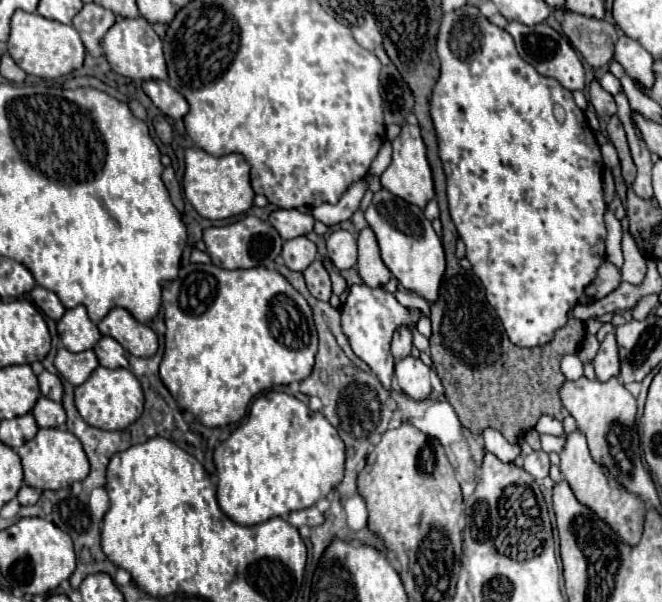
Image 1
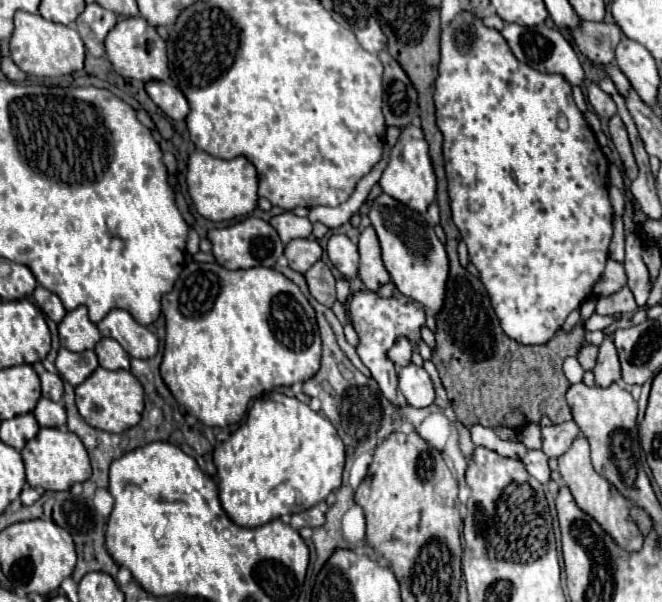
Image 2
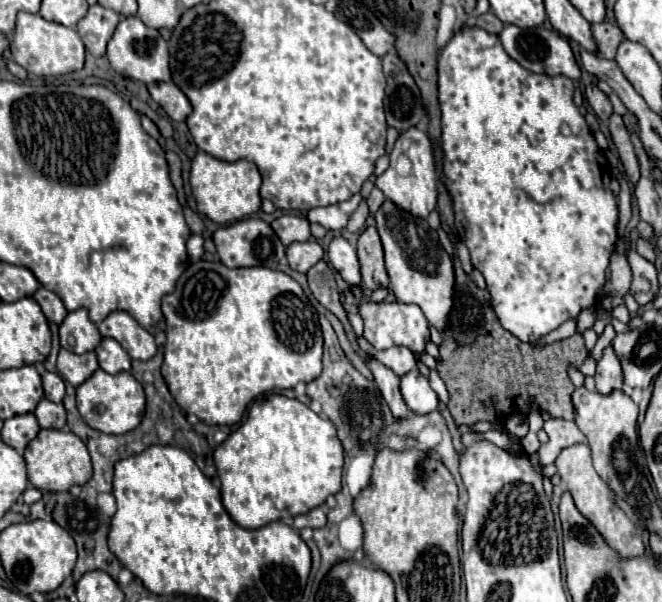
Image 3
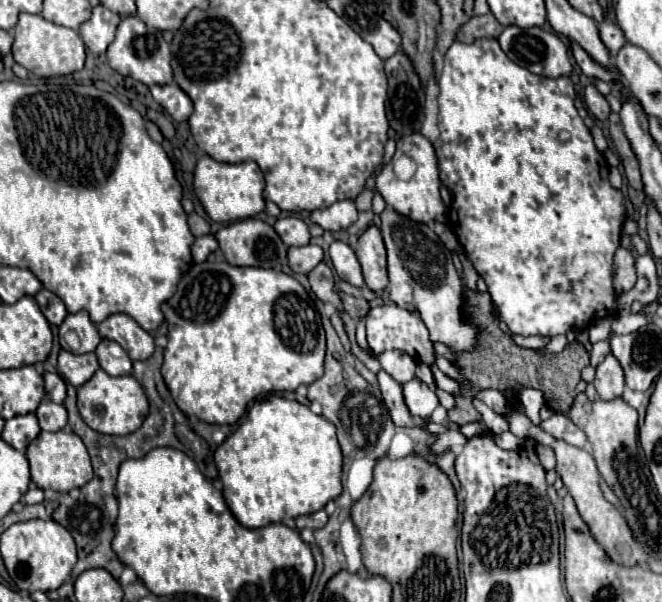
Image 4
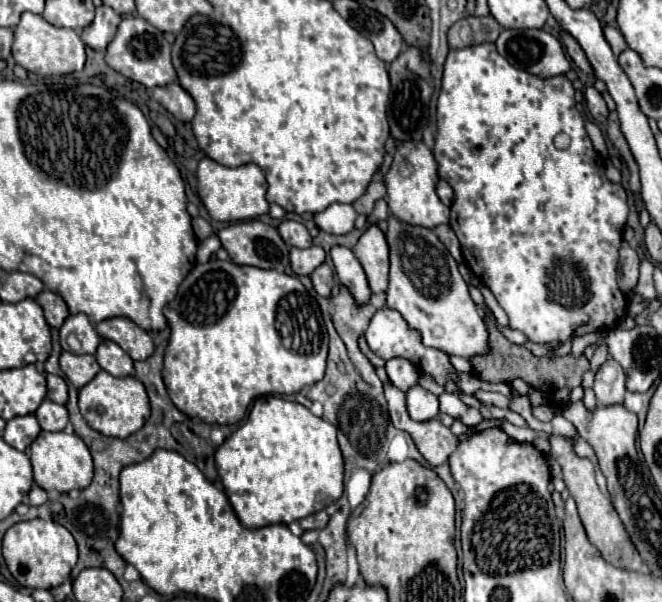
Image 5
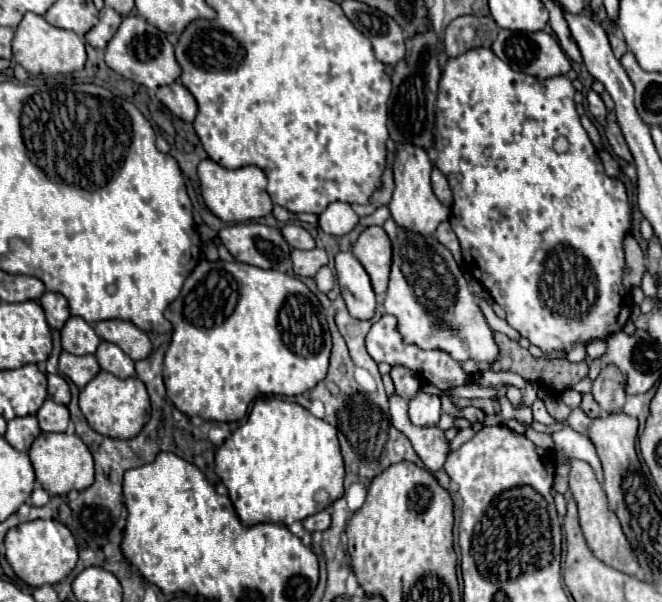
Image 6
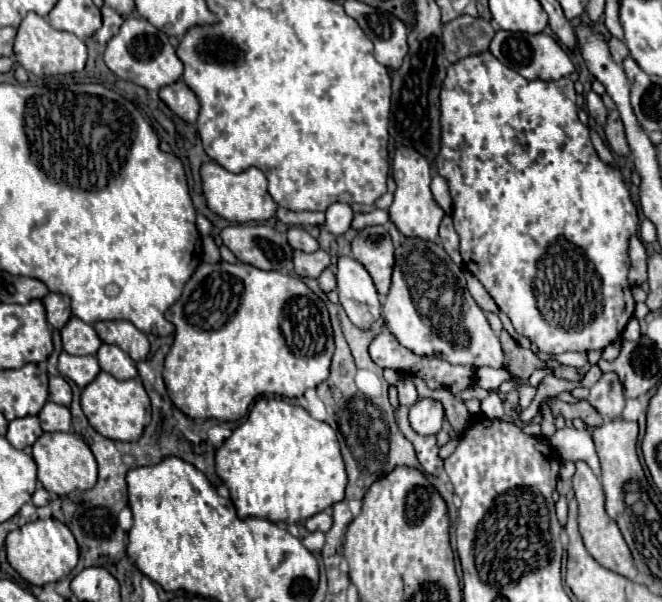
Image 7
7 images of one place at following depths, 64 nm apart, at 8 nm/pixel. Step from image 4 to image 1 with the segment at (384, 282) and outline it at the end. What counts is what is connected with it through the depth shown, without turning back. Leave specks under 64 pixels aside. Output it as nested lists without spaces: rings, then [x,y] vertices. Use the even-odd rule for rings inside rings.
[[[364,228],[358,236],[358,264],[356,270],[364,284],[370,288],[380,288],[390,280],[390,270],[380,258],[378,240],[372,228]]]

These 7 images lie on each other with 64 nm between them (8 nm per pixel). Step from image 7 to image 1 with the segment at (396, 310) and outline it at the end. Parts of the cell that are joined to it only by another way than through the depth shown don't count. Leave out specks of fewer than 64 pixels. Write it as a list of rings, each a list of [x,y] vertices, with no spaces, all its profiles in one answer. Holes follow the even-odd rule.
[[[382,188],[374,194],[374,200],[366,210],[366,220],[378,238],[386,268],[400,282],[400,286],[410,292],[422,294],[428,302],[436,300],[440,292],[440,276],[444,276],[446,268],[446,258],[442,242],[436,236],[430,220],[426,220],[424,212],[418,206],[404,202]]]

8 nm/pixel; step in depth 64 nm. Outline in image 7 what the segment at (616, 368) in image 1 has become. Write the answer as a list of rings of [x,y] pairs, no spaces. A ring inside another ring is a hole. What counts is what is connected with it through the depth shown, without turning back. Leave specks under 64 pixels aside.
[[[602,374],[602,378],[590,388],[588,402],[598,410],[604,420],[620,418],[624,410],[624,394],[622,384],[616,374]]]

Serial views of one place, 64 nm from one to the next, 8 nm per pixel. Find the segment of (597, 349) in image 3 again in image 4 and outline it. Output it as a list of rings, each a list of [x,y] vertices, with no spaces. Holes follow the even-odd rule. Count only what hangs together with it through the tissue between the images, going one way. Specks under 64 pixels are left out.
[[[599,341],[592,345],[592,351],[590,353],[590,365],[596,368],[610,353],[609,341]]]

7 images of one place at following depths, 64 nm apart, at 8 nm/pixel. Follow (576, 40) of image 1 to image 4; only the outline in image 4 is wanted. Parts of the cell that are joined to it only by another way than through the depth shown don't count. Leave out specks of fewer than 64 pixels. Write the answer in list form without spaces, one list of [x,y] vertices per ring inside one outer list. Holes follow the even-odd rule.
[[[606,20],[598,24],[598,30],[600,30],[600,38],[602,38],[602,42],[604,42],[606,48],[610,50],[610,56],[616,58],[616,54],[620,52],[620,48],[626,44],[626,38],[624,38],[622,30],[620,30],[616,24],[606,22]]]

